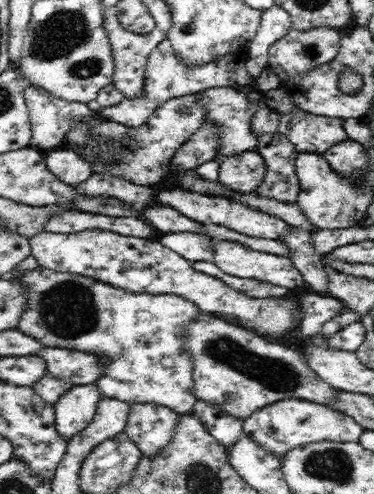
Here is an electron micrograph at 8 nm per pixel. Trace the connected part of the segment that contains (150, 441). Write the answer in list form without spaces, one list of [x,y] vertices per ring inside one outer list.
[[[129,403],[124,433],[139,447],[142,454],[158,451],[173,434],[179,414],[164,405]]]

